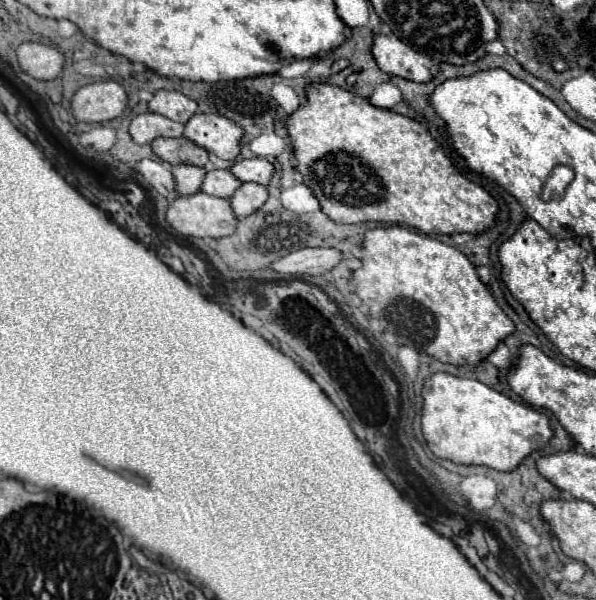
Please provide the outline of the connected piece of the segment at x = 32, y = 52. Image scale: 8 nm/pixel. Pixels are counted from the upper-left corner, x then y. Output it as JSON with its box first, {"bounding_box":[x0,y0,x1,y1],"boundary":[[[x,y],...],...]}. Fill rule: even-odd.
{"bounding_box":[17,42,65,80],"boundary":[[[23,42],[17,48],[17,60],[23,72],[37,80],[55,80],[65,64],[63,54],[55,46],[41,42]]]}

